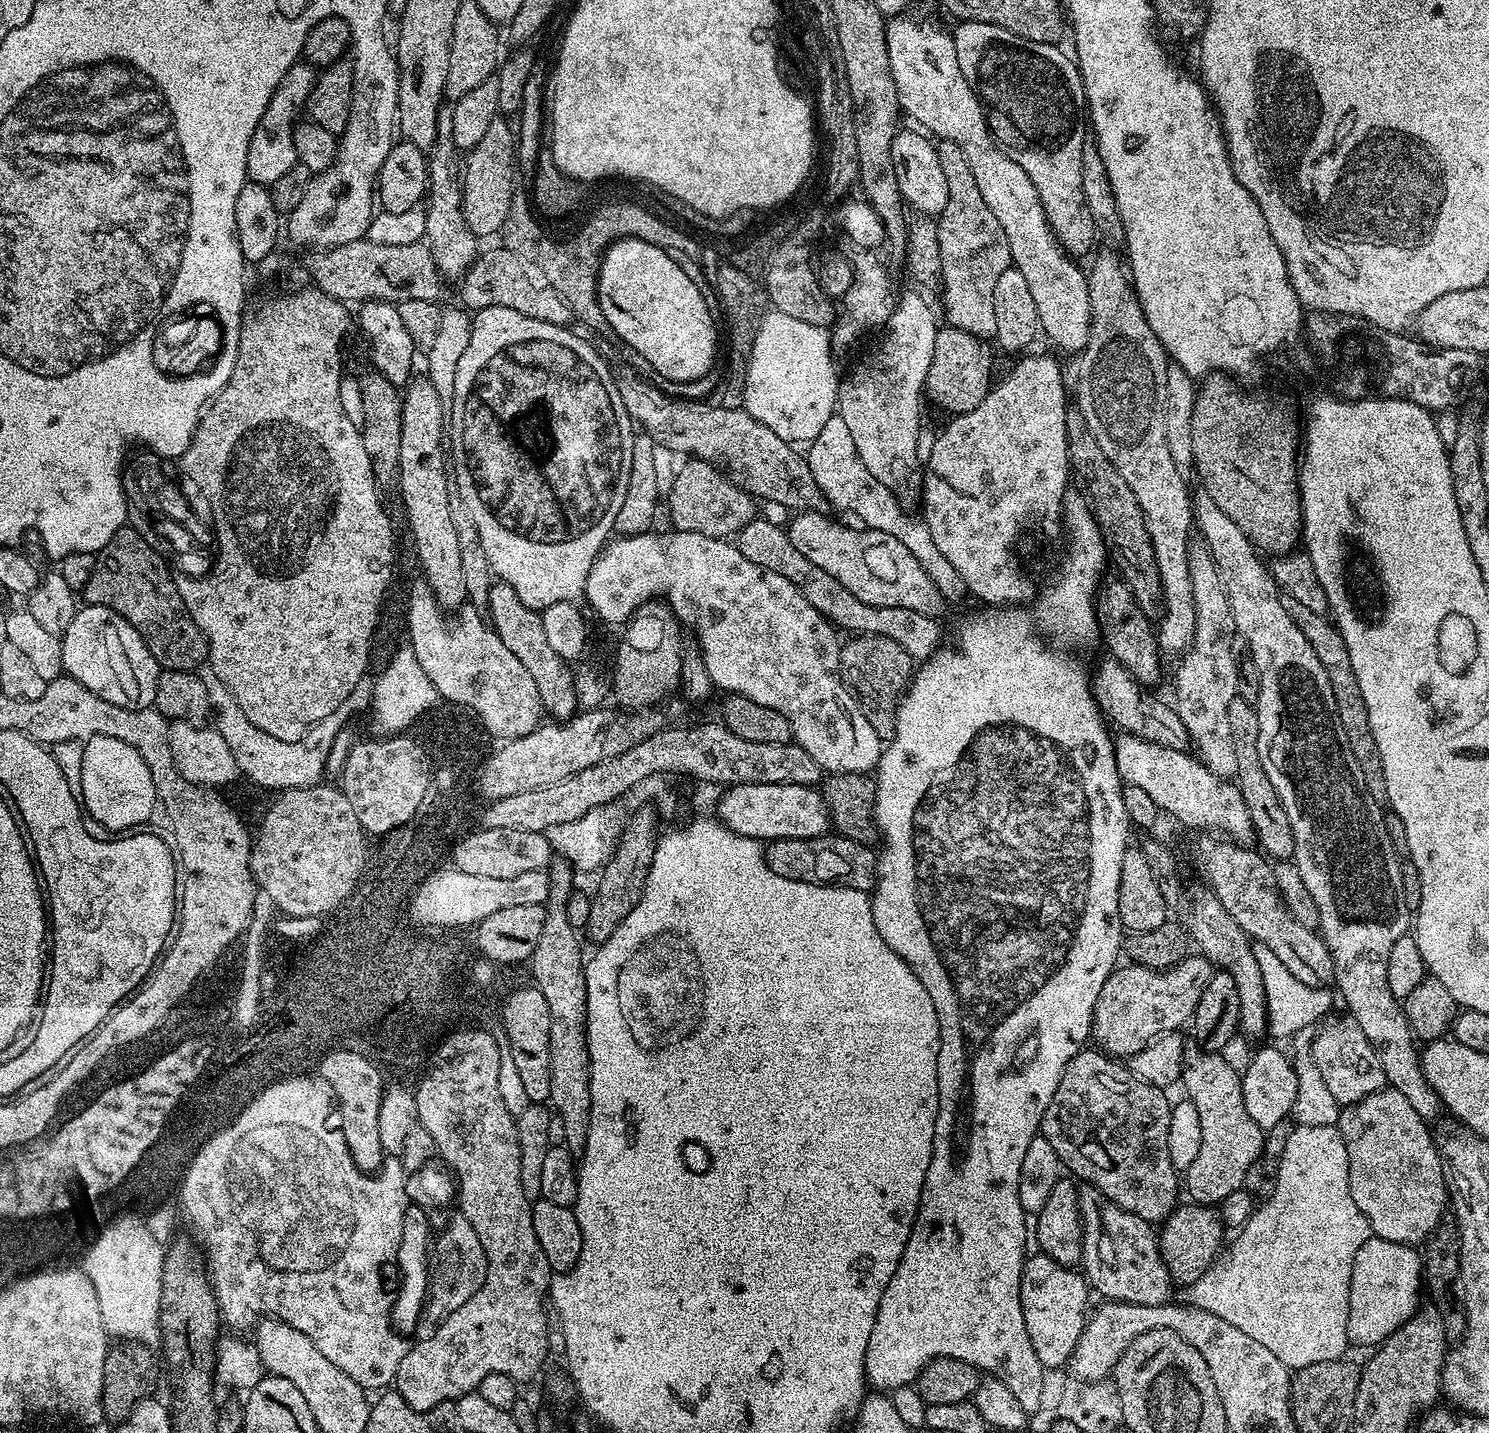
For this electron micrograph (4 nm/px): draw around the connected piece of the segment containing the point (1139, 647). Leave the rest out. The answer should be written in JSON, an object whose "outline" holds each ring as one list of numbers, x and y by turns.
{"outline":[[1109,579,1096,594,1094,603,1098,632,1102,640,1104,636,1105,646,1112,651,1109,653,1132,675,1133,680,1145,689,1152,690,1160,680,1162,653,1158,632,1150,617,1138,606,1132,589,1123,579,1115,579,1112,581]]}

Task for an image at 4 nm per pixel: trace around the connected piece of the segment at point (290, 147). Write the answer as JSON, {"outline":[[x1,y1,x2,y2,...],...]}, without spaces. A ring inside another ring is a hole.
{"outline":[[298,62,282,78,280,88,270,98,258,126,248,143,246,150,246,170,248,180,254,184,270,186,298,163,295,152,294,134,298,123,296,115,307,105,308,96,314,90,318,72,307,62]]}

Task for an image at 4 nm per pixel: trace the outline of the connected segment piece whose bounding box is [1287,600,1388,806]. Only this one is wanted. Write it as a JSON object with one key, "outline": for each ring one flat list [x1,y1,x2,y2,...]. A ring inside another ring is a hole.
{"outline":[[1287,601,1296,625,1306,634,1306,642,1314,646,1314,654,1322,662,1326,674,1332,683,1336,699,1336,713,1342,722,1342,730,1346,730,1346,738,1350,738,1350,750,1354,753,1354,762,1358,762,1358,770,1362,770,1362,782,1366,782,1366,790,1370,798,1378,805,1387,805,1386,774,1382,774,1382,758,1378,754,1378,746,1374,742,1374,734,1370,730,1370,718,1366,714,1366,702,1362,700,1362,690,1358,688,1358,678,1354,674,1354,666,1350,662,1350,654,1346,650,1346,642,1342,642,1342,634,1335,623,1327,615,1314,614,1302,602]]}

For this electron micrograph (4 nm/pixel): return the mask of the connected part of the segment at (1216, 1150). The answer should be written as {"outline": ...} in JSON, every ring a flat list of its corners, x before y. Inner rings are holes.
{"outline":[[1192,1050,1185,1055,1183,1067,1182,1087,1188,1091,1185,1093,1187,1099,1192,1101,1194,1110,1198,1110,1198,1122,1202,1122,1202,1147,1198,1150,1198,1158,1194,1158,1186,1170,1188,1192,1195,1203,1209,1206,1219,1205,1230,1194,1234,1194,1234,1190,1245,1187,1246,1174,1261,1159,1266,1133,1247,1113,1241,1073,1235,1072,1231,1062,1224,1058,1219,1052]]}

